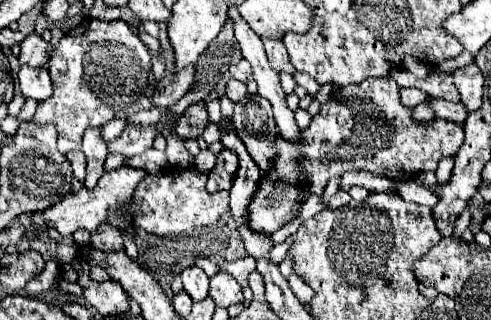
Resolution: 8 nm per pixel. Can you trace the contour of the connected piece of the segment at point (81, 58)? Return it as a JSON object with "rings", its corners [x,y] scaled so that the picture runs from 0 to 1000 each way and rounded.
{"rings":[[[173,59],[165,78],[132,103],[108,147],[100,234],[108,253],[108,297],[79,322],[67,378],[75,391],[108,391],[116,403],[116,466],[128,484],[165,466],[165,428],[177,397],[210,397],[226,372],[263,372],[279,347],[312,334],[308,297],[316,284],[316,241],[308,222],[308,172],[255,66]]]}

